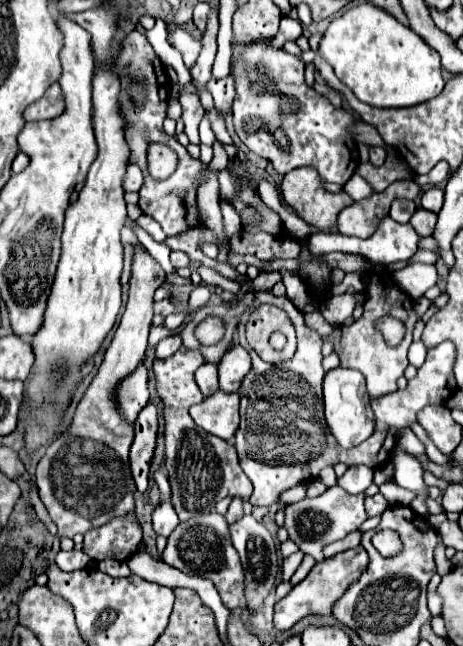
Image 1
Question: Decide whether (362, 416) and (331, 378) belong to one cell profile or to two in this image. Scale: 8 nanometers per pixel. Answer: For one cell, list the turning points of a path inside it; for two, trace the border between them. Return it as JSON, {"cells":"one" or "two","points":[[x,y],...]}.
{"cells":"one","points":[[340,403]]}

